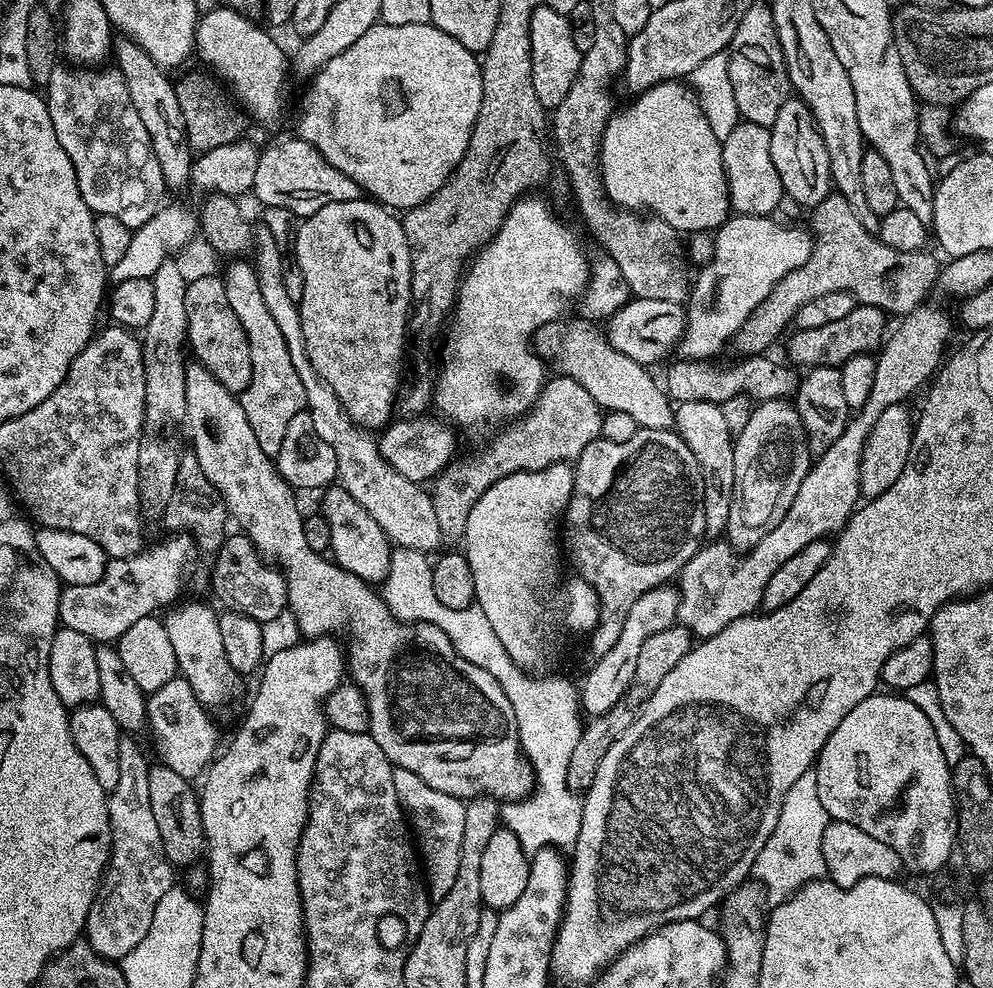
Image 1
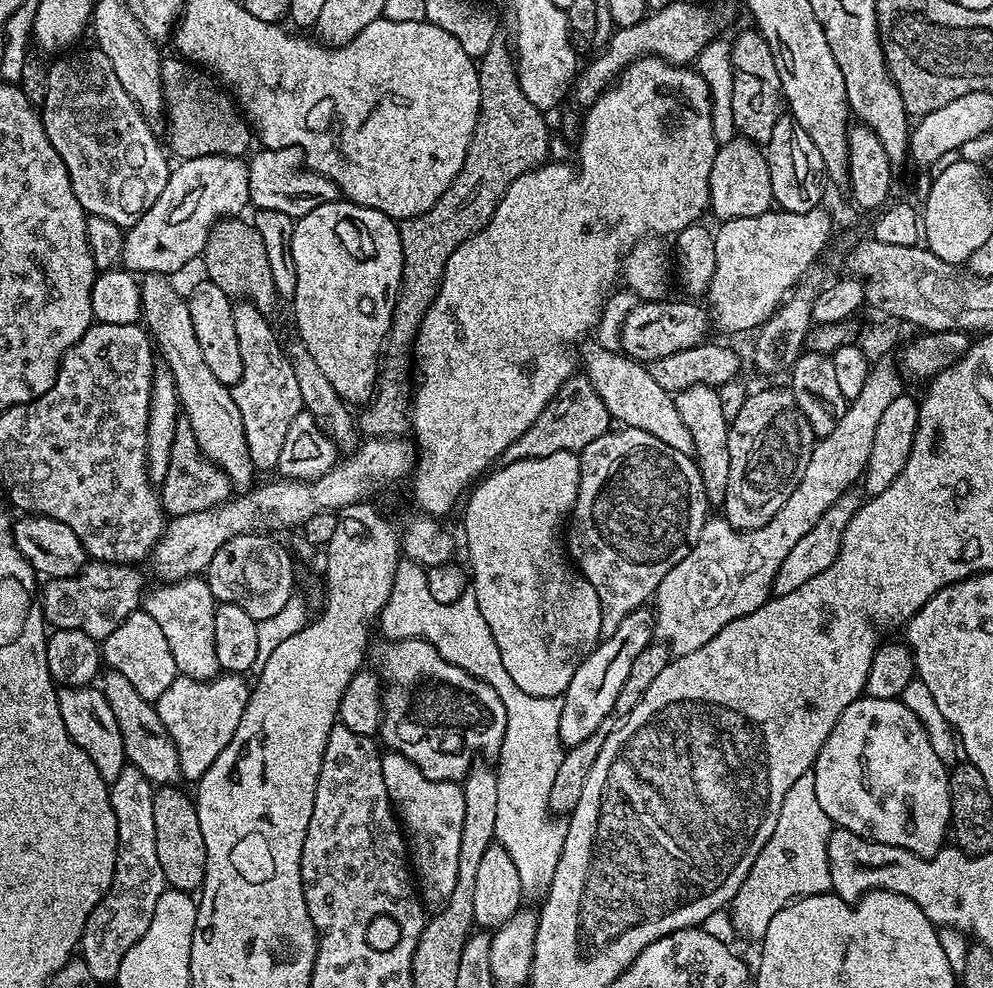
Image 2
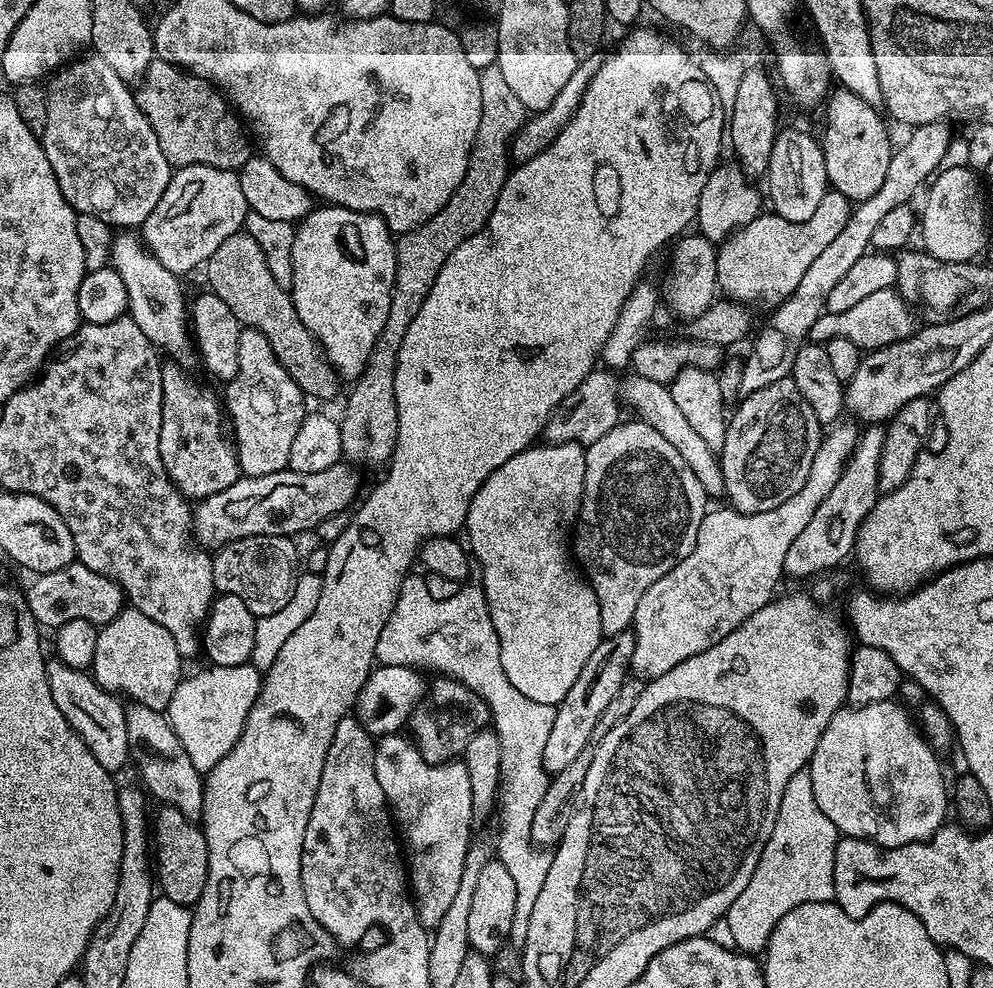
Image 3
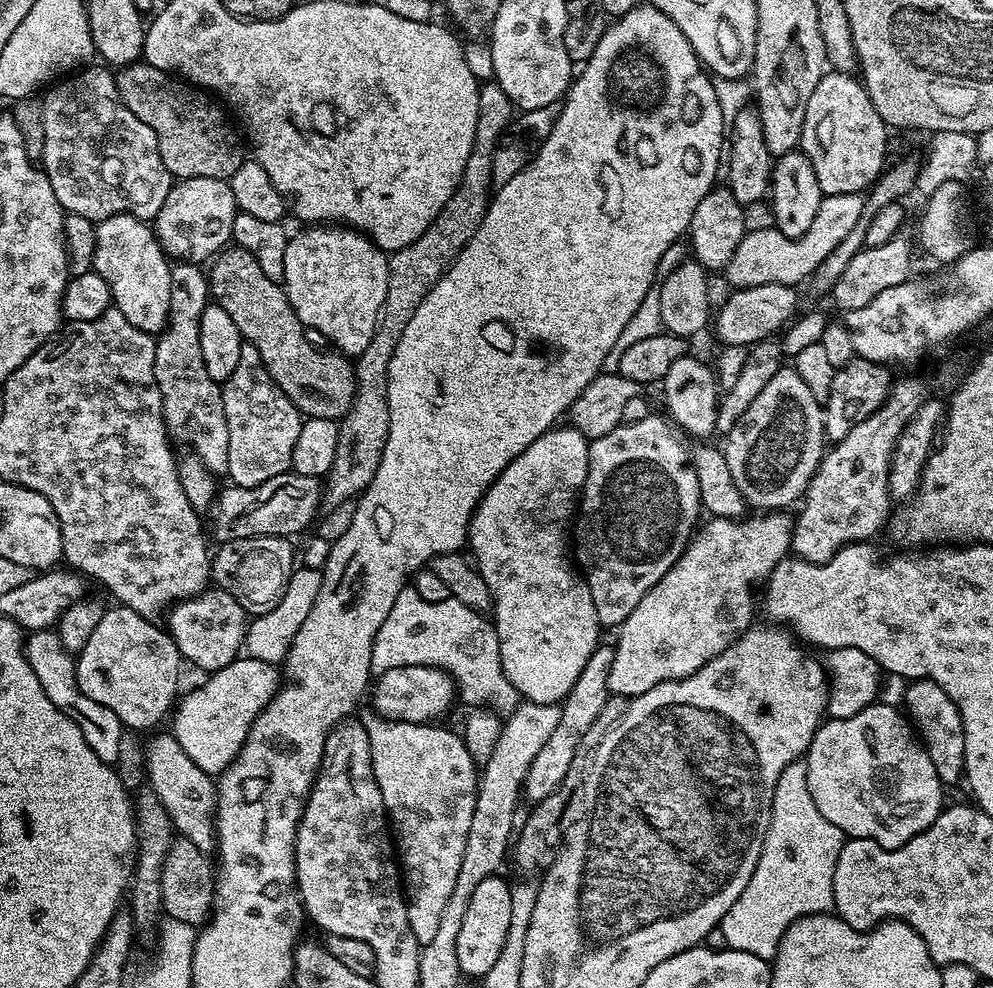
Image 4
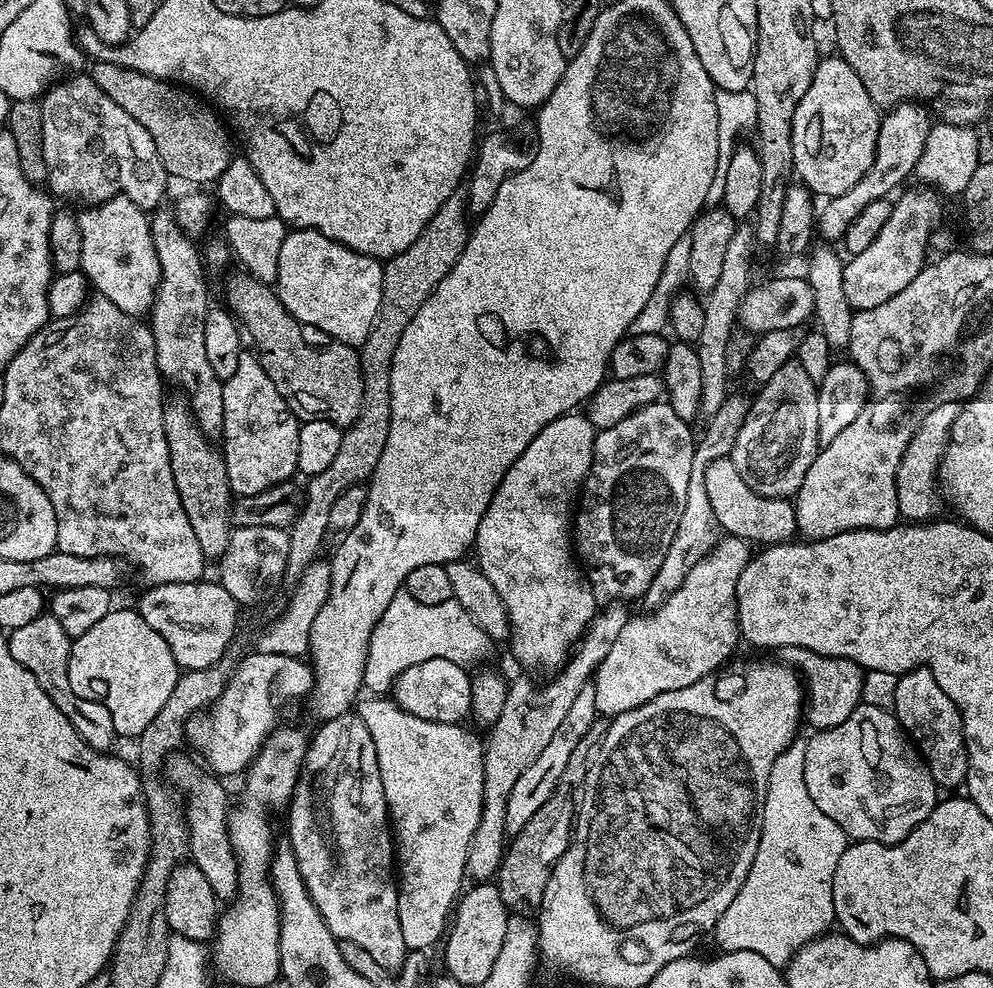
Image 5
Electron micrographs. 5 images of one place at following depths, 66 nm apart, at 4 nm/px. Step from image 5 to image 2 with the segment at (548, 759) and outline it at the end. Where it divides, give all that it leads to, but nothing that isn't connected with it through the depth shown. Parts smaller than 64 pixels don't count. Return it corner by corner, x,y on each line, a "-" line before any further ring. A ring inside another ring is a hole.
641,606
635,612
626,614
622,622
613,632
607,633
596,645
588,657
574,670
574,678
570,678
570,686
562,697
562,718
558,724
561,745
565,749
578,746
578,742
586,742
598,726
602,726
602,718
614,710
614,702
618,702
618,694
622,694
622,686
626,686
626,678
630,678
630,666
634,666
634,658
642,654
654,640
654,616
647,607

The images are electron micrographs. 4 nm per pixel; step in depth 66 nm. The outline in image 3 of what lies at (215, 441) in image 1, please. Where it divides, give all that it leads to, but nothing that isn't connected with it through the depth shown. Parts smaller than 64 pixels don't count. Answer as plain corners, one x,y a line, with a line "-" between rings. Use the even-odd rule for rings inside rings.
132,230
121,231
113,239
110,264
124,283
128,295
127,315
134,326
138,326
138,330
142,330
142,334
146,334
146,338
150,338
150,342
165,357
185,366
194,364
196,356
194,340
190,335
190,304
187,299
184,301
184,292
180,289
181,277
166,270
166,266
154,258
148,245
-
436,678
440,680
431,681
430,687
427,689
426,695
420,701
420,705
412,711
412,719
410,721
411,739
414,741
417,750
422,754
422,758
427,764
442,764
453,759
452,744
456,750
463,749
465,742
470,739
475,732
479,732
481,728
489,723
490,713
488,703
478,694
474,694
460,680
451,678

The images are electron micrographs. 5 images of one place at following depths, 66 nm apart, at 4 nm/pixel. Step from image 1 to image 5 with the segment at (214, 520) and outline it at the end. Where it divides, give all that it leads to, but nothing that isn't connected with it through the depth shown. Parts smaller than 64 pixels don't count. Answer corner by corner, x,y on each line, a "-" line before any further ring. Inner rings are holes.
171,207
155,209
150,223
160,267
160,281
150,313
152,337
156,343
156,365
161,377
181,392
177,393
186,401
205,436
216,438
224,431
224,381
214,374
206,355
206,314
210,307
208,286
204,282
206,266
198,248
192,245
195,243
178,226
176,213

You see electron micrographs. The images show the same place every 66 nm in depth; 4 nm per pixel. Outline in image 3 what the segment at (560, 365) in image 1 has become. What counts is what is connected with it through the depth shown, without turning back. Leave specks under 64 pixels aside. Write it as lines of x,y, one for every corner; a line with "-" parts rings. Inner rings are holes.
628,374
628,377
619,385
619,390
623,403
627,407
629,404
636,411
633,412
635,419
643,420
644,423
654,426
654,430
658,430
658,434
662,434
662,438
666,438
666,442
670,442
670,446
674,446
674,450
678,450
678,454
682,454
686,466
690,466
690,470
694,470
694,478
698,478
698,482
702,482
704,493
709,498
723,497
725,495
724,475
720,457
717,451
706,446
706,441
691,428
689,420
683,416
679,406
674,403
671,387
667,384
650,382
650,378

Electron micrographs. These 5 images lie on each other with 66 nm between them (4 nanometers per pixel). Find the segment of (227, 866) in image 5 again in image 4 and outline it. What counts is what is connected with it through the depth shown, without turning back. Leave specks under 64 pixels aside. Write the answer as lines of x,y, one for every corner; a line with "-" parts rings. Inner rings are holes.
157,731
148,744
148,753
144,756
144,768
148,771
147,787
158,794
158,802
166,806
166,814
172,820
173,829
183,839
194,842
198,850
208,854
217,847
216,843
216,789
217,781
206,770
194,766
186,750
178,746
171,731

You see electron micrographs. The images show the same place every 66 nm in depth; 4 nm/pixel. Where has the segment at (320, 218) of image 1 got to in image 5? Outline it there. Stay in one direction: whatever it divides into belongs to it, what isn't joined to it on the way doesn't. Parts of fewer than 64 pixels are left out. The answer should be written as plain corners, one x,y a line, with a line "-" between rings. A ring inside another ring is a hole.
298,228
289,231
282,242
282,251
278,253
278,278
274,287
282,306
286,306
289,314
305,329
317,328
318,331
333,336
333,341
359,346
364,343
366,334
370,334
370,326
374,326
374,318
382,302
383,273
384,264
372,256
358,254
313,228

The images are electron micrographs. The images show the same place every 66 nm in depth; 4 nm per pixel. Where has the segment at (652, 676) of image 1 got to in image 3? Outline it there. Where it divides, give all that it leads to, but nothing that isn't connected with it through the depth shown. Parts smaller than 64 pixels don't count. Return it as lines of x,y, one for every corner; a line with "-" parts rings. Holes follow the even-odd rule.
625,679
618,694
614,694
614,702
610,702
610,706
606,706
606,710
602,710
602,718
598,718
597,724
594,725
594,734
590,734
590,744
583,748
582,754
578,754
578,758
574,758
574,762
570,762
570,766
566,766
566,770
555,773
549,779
546,794
542,794
542,802
538,802
538,810
534,810
533,844
537,846
559,845
568,825
568,818
574,811
574,801
586,782
586,770
590,770
590,762
594,762
596,745
602,742
602,738
606,738
606,734
610,734
610,730
614,730
614,726
618,726
618,722
622,722
622,718
626,718
626,714
630,714
630,710
634,710
634,702
638,702
641,687
639,679

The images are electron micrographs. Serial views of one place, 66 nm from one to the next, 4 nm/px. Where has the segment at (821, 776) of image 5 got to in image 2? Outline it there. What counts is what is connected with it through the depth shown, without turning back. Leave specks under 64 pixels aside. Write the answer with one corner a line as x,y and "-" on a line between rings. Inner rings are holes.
865,694
860,699
850,702
850,706
846,706
846,710
842,710
842,718
838,718
834,730
830,730
830,738
826,738
826,742
822,746
812,769
814,794
818,794
818,802
822,805
822,810
826,810
826,814
835,827
845,828
854,834
865,836
868,840
876,840
880,844
905,848
916,856
933,856
935,852
939,852
941,848
945,847
946,837
949,835
952,822
952,803
950,802
950,790
948,789
949,769
944,768
944,764
946,765
945,757
941,753
941,757
936,753
936,748
932,745
932,740
928,737
928,732
924,728
927,728
925,721
918,719
904,705
903,699
900,698
887,700
886,698
874,698

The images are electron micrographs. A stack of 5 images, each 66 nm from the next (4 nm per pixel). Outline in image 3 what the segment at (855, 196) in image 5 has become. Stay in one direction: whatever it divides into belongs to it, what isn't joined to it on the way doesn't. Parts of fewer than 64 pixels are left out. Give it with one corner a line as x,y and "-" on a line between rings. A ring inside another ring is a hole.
830,190
818,202
814,218
806,222
786,222
786,218
775,214
761,214
749,224
742,226
723,243
717,251
717,282
726,291
727,299
745,306
753,306
765,300
768,306
775,305
802,282
806,270
814,263
814,258
830,246
831,240
846,226
851,217
853,205
840,192

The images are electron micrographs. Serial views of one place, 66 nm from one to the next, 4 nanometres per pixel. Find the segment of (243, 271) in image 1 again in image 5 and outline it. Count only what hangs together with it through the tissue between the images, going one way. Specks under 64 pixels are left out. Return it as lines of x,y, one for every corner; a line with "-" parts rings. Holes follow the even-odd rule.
241,351
238,366
234,374
224,381
222,390
222,406
224,407
224,431
222,433
222,451
226,462
226,478
230,478
230,486
237,497
258,496
279,484
287,484
297,475
298,466
298,430
301,421
286,406
282,394
274,390
274,382
260,365
259,355
251,351

